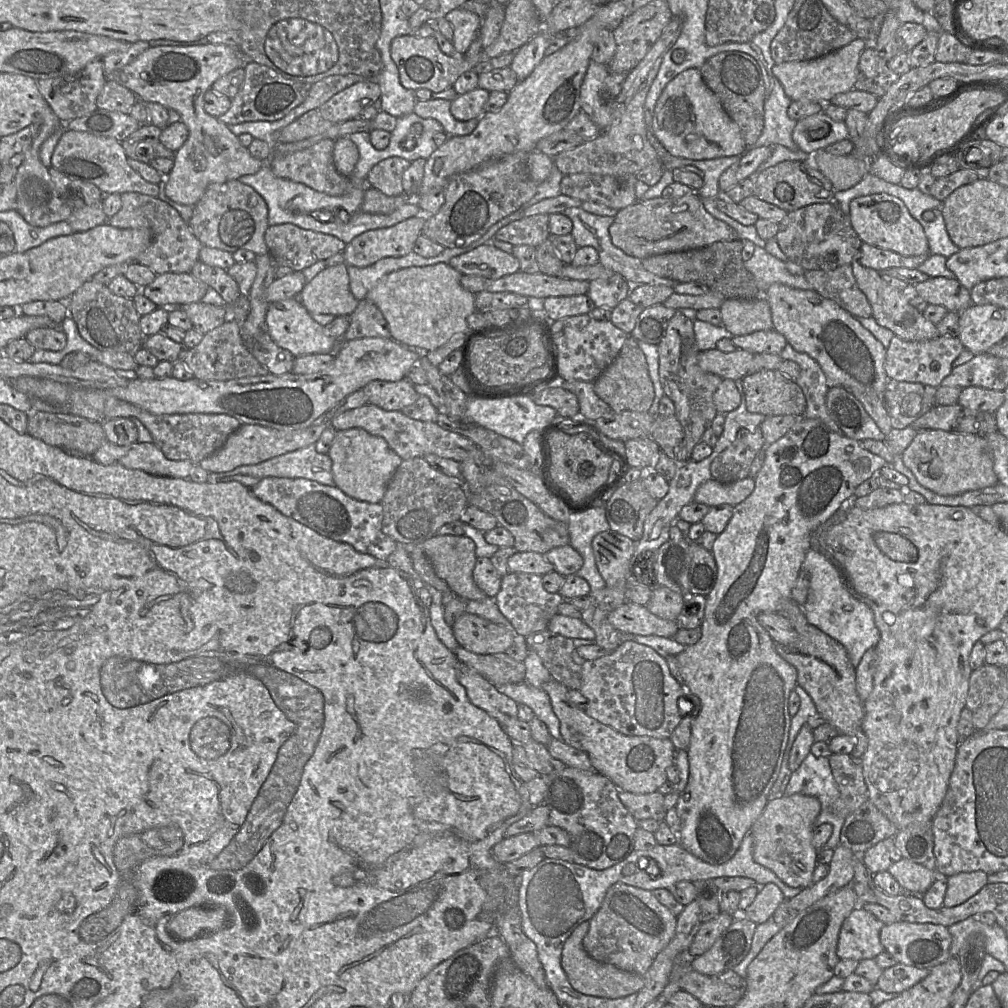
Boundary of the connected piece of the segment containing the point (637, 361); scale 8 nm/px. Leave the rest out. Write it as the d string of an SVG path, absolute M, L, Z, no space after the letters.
M631 336L627 337L617 357L593 382L593 385L597 396L614 412L648 412L654 400L654 387L648 374L645 355Z

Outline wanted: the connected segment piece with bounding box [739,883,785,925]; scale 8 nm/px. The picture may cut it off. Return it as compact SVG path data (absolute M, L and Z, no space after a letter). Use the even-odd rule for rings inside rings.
M773 883L759 887L755 900L739 914L753 921L755 924L763 924L772 918L777 907L785 900L782 891Z

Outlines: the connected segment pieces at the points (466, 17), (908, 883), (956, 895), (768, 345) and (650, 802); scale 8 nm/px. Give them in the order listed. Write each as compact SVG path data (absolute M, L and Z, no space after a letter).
M457 8L450 11L445 19L452 25L452 44L458 56L464 56L471 43L479 35L482 18L472 12Z
M901 858L888 868L888 872L903 888L904 893L922 896L941 874L909 859Z
M982 870L960 872L947 877L947 890L943 901L945 907L964 903L988 883L988 873Z
M772 330L756 331L745 336L733 336L732 343L737 349L760 354L778 354L780 355L788 343L783 335Z
M619 790L618 795L623 805L637 821L643 819L664 821L667 812L664 806L665 795L658 790L647 794Z

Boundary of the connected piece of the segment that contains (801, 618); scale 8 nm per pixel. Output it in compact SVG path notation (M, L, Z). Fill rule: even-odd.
M792 600L783 606L781 613L786 617L798 634L795 642L776 644L777 653L797 670L797 685L811 697L818 713L827 723L834 726L839 734L855 736L861 731L864 718L864 702L856 690L855 667L846 649L836 640L811 625L803 608Z

